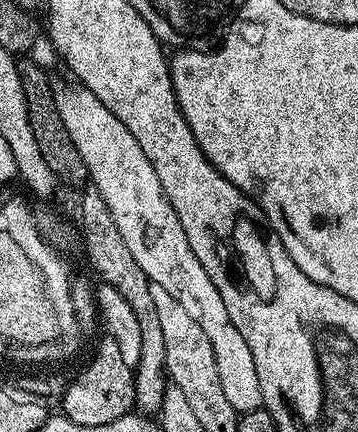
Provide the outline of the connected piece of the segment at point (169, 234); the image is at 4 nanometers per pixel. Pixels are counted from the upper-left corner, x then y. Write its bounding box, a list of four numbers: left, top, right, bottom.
[55,83,263,413]

